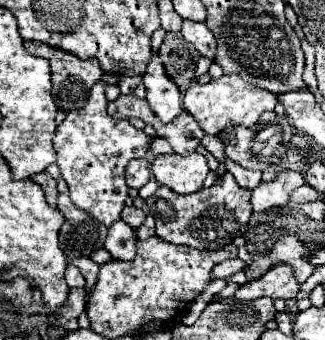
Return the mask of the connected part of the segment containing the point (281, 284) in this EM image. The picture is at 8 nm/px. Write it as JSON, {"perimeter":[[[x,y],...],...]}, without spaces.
{"perimeter":[[[280,264],[270,268],[262,278],[246,282],[244,286],[240,286],[234,294],[236,300],[246,302],[246,300],[256,300],[262,296],[268,298],[282,298],[282,300],[290,300],[298,294],[298,282],[292,274],[292,268],[288,264]]]}

